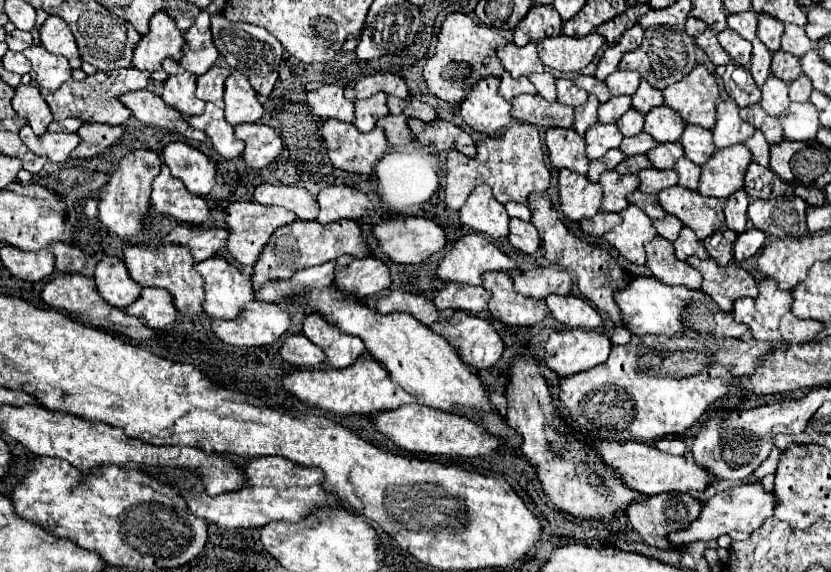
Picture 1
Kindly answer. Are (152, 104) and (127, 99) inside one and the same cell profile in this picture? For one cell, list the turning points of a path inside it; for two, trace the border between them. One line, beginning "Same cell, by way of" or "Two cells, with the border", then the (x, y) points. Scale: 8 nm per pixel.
Same cell, by way of (141, 109)

